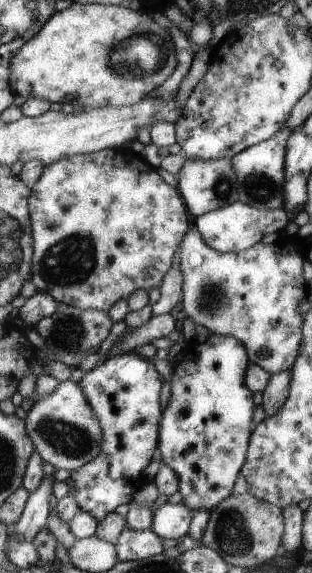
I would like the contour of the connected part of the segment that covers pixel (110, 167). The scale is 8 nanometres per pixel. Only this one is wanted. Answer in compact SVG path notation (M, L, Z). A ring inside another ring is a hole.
M122 146L117 149L103 149L96 153L75 155L60 158L57 162L45 165L39 180L30 188L28 209L32 222L32 265L29 280L36 286L37 291L48 294L61 306L71 305L80 309L97 309L108 311L118 300L127 299L134 290L143 289L151 292L161 281L173 264L173 255L180 248L180 242L190 225L187 207L179 194L157 173L157 168L151 166L143 157L133 150Z

